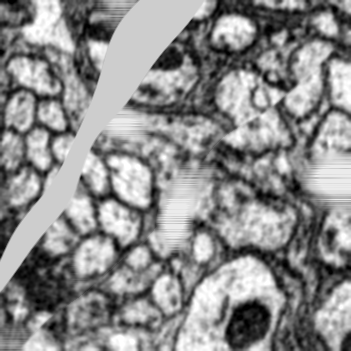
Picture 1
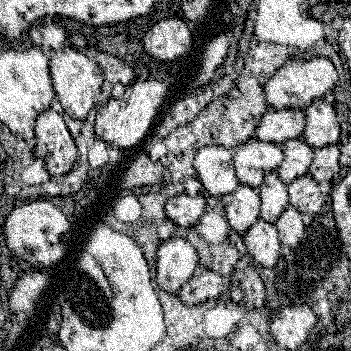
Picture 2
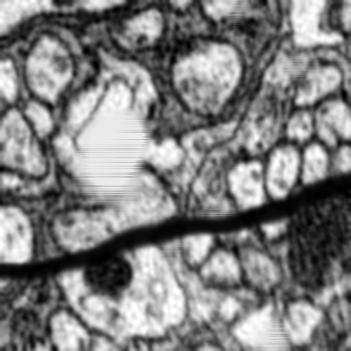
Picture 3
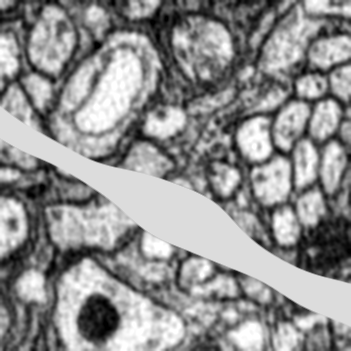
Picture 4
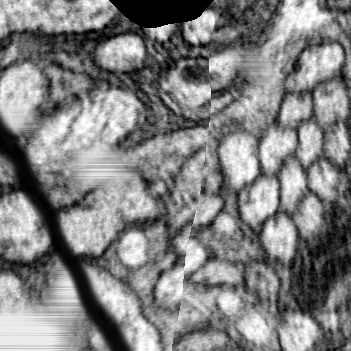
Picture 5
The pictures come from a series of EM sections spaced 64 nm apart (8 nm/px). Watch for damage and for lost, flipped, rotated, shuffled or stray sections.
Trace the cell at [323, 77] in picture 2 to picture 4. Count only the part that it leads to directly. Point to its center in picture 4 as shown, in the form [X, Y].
[331, 50]

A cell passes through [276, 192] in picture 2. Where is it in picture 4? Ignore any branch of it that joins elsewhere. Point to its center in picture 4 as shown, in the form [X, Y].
[306, 159]

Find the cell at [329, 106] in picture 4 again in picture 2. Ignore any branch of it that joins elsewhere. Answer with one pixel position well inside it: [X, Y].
[296, 167]

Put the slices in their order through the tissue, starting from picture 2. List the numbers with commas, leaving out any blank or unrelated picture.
2, 1, 5, 3, 4

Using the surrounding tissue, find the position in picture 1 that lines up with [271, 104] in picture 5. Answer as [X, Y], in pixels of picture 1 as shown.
[71, 104]

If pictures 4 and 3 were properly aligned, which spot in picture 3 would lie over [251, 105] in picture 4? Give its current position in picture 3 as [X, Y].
[246, 142]

